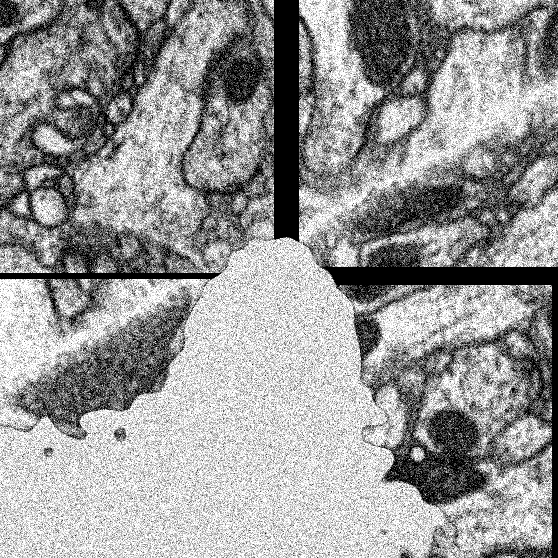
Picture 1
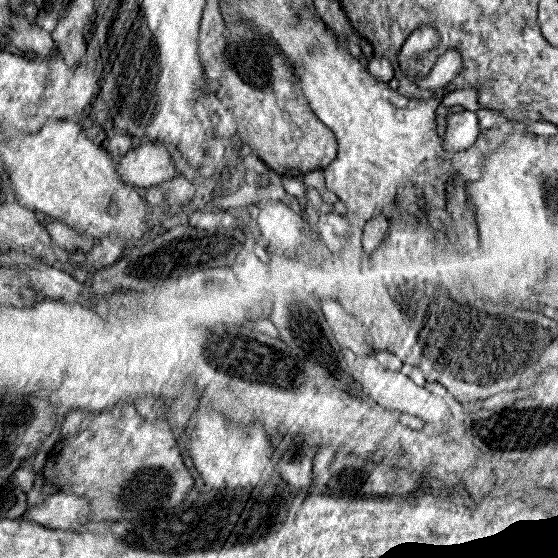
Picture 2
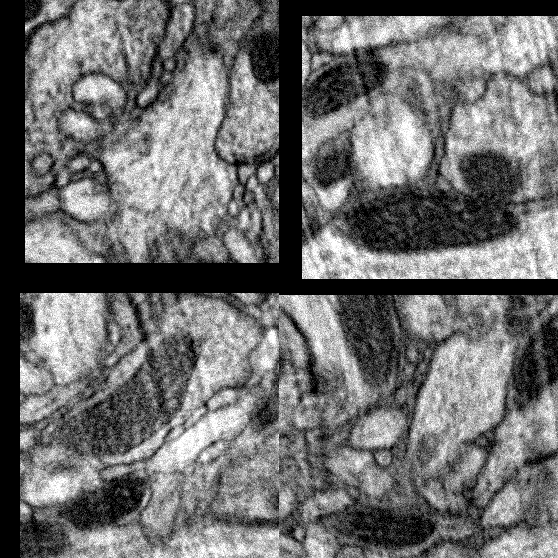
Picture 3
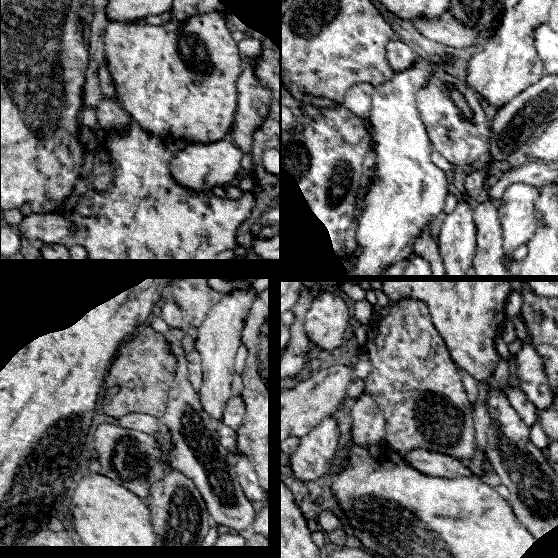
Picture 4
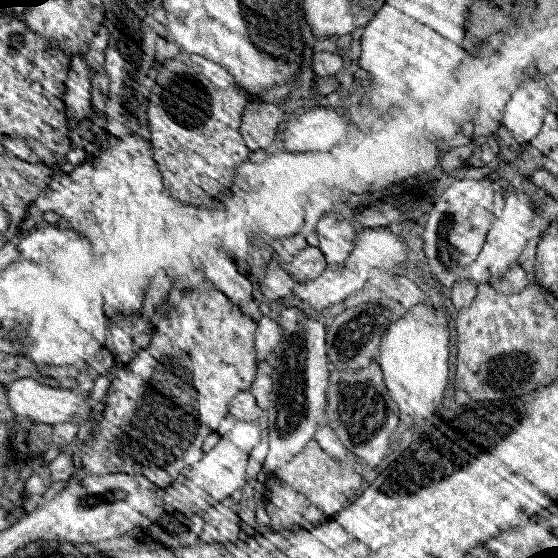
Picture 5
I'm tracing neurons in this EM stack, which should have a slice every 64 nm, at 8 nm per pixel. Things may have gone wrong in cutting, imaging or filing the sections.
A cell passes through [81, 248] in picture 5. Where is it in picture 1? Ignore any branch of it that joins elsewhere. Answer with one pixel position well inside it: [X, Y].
[50, 210]

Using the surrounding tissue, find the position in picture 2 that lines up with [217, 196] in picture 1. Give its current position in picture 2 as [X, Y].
[311, 175]

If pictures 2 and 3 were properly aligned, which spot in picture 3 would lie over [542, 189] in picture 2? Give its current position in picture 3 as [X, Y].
[30, 318]

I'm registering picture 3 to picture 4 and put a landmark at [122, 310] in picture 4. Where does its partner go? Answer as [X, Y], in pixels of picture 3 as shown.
[219, 539]

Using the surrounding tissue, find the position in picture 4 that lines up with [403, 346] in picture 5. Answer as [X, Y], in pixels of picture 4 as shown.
[136, 534]

